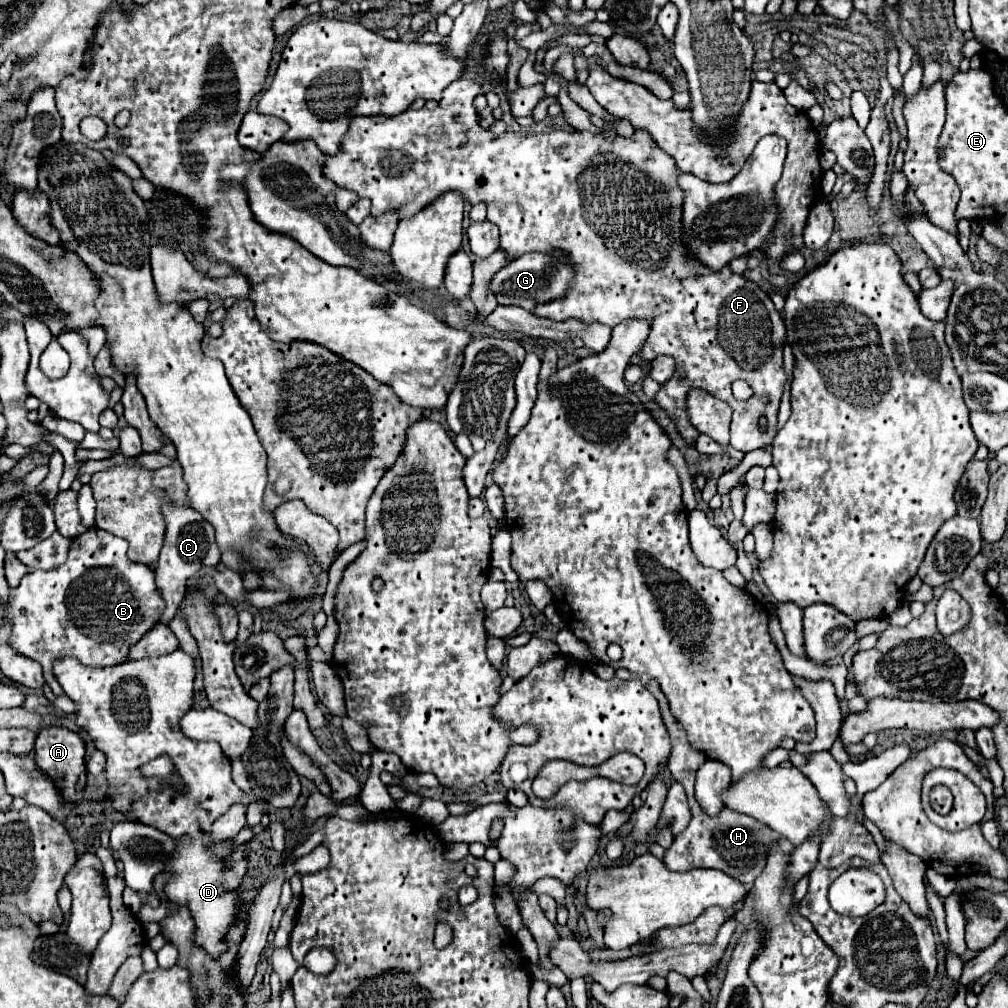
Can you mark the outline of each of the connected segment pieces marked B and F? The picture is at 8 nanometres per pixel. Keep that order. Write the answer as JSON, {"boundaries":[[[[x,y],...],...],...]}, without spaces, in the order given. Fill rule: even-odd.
{"boundaries":[[[[91,528],[85,534],[73,538],[69,558],[63,566],[53,568],[49,572],[37,570],[23,576],[17,588],[9,592],[9,610],[7,618],[11,618],[11,636],[9,646],[43,666],[43,674],[47,684],[51,686],[53,694],[63,694],[55,676],[53,676],[53,662],[61,656],[75,656],[83,664],[91,666],[117,666],[129,660],[129,650],[135,646],[151,628],[159,622],[165,600],[155,584],[155,570],[145,564],[135,564],[127,556],[125,540],[99,530]]],[[[459,78],[457,82],[453,82],[449,88],[445,88],[443,92],[443,100],[439,102],[439,108],[437,110],[427,110],[427,108],[421,108],[421,110],[413,110],[413,108],[407,108],[405,112],[397,114],[397,116],[361,116],[361,118],[353,118],[351,124],[349,124],[349,130],[345,134],[345,138],[341,140],[341,148],[337,154],[333,156],[325,156],[325,166],[323,166],[323,174],[333,180],[339,188],[347,188],[347,190],[353,190],[357,192],[359,196],[363,198],[369,198],[371,200],[371,216],[381,216],[383,212],[387,210],[395,210],[399,214],[399,218],[405,218],[405,216],[413,216],[415,212],[421,210],[421,206],[433,202],[437,196],[441,196],[443,192],[449,192],[449,190],[457,190],[461,192],[471,204],[477,204],[477,202],[485,202],[487,204],[487,220],[497,224],[499,230],[501,230],[501,248],[511,256],[511,258],[519,258],[527,252],[553,252],[553,250],[561,250],[571,266],[573,266],[573,272],[575,272],[575,278],[569,282],[569,288],[563,296],[547,302],[547,304],[541,304],[541,306],[535,306],[533,314],[539,316],[539,318],[549,318],[549,320],[555,320],[555,322],[565,322],[569,318],[577,318],[585,324],[591,324],[591,322],[599,322],[599,324],[605,324],[609,328],[617,326],[619,322],[623,320],[629,320],[629,318],[645,318],[649,324],[651,324],[651,332],[647,336],[647,342],[641,350],[641,360],[643,362],[651,362],[655,360],[657,356],[665,354],[665,356],[671,356],[677,364],[675,368],[675,374],[671,376],[671,380],[667,380],[661,390],[657,392],[655,396],[655,402],[667,412],[667,416],[675,422],[681,438],[687,442],[687,446],[693,446],[696,443],[696,439],[699,435],[699,431],[693,427],[693,424],[689,422],[689,415],[685,411],[687,410],[687,394],[689,390],[693,388],[699,388],[699,390],[705,390],[709,392],[711,396],[727,402],[733,410],[733,418],[731,418],[731,446],[735,450],[741,450],[741,452],[751,452],[751,450],[757,450],[757,448],[765,448],[773,442],[773,430],[777,430],[777,412],[779,412],[779,402],[781,402],[781,396],[783,396],[783,386],[785,386],[785,372],[783,372],[783,342],[785,342],[785,324],[783,324],[783,318],[781,314],[775,310],[769,294],[765,294],[755,282],[751,282],[749,278],[745,276],[739,276],[739,274],[733,274],[729,266],[725,266],[721,272],[713,272],[711,268],[705,268],[705,264],[697,262],[689,250],[683,246],[683,236],[681,236],[681,216],[683,216],[683,190],[679,188],[677,184],[677,178],[679,178],[679,168],[677,164],[673,162],[673,158],[669,154],[665,154],[651,138],[651,134],[647,130],[635,130],[633,136],[629,138],[623,138],[623,136],[617,136],[617,138],[603,138],[603,134],[593,134],[593,132],[565,132],[565,130],[555,130],[555,132],[543,132],[543,134],[529,134],[529,136],[523,136],[523,134],[515,134],[515,132],[505,132],[501,136],[495,136],[495,134],[487,134],[481,126],[479,126],[479,118],[477,118],[477,110],[473,106],[473,100],[475,96],[479,94],[479,84],[475,84],[473,80],[465,80],[465,78]],[[733,380],[745,380],[751,388],[753,388],[753,396],[747,400],[747,402],[739,402],[733,398],[733,392],[731,392],[731,384]],[[765,416],[767,422],[769,422],[769,430],[767,432],[761,432],[757,428],[757,420]]]]}

